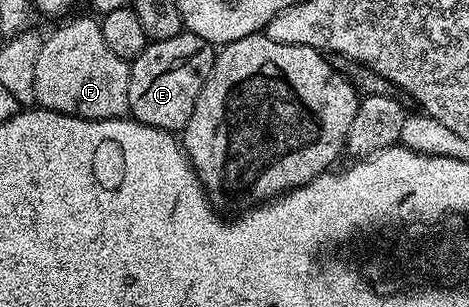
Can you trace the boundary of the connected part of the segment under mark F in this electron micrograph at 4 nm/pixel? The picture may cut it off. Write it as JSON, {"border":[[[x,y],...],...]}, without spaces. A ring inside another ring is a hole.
{"border":[[[92,17],[65,20],[61,29],[43,38],[33,83],[35,104],[39,108],[91,121],[124,117],[128,113],[129,62],[110,51],[106,39],[102,39],[99,20]]]}

